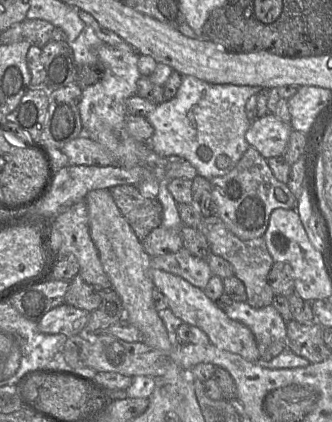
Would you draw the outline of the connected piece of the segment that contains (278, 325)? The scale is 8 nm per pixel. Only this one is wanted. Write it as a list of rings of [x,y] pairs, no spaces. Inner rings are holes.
[[[233,302],[225,313],[252,331],[260,355],[259,363],[271,361],[288,349],[287,322],[272,304],[256,309],[247,302]]]

